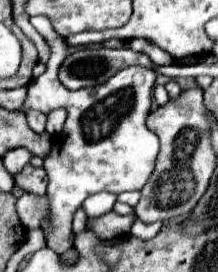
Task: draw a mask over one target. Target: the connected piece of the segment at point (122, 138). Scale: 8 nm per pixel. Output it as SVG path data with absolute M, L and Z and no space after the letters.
M33 16L31 24L47 40L51 58L47 62L47 70L37 80L29 82L27 98L19 112L25 114L31 108L46 114L53 108L67 110L63 132L59 134L59 140L53 136L53 150L45 158L45 170L49 178L47 196L51 200L51 228L45 230L45 240L51 250L63 254L73 248L71 220L87 196L103 190L113 194L141 190L149 180L159 154L159 138L147 130L145 118L151 110L157 72L151 68L129 66L103 84L71 92L58 78L61 64L68 55L67 42L53 30L49 18Z

